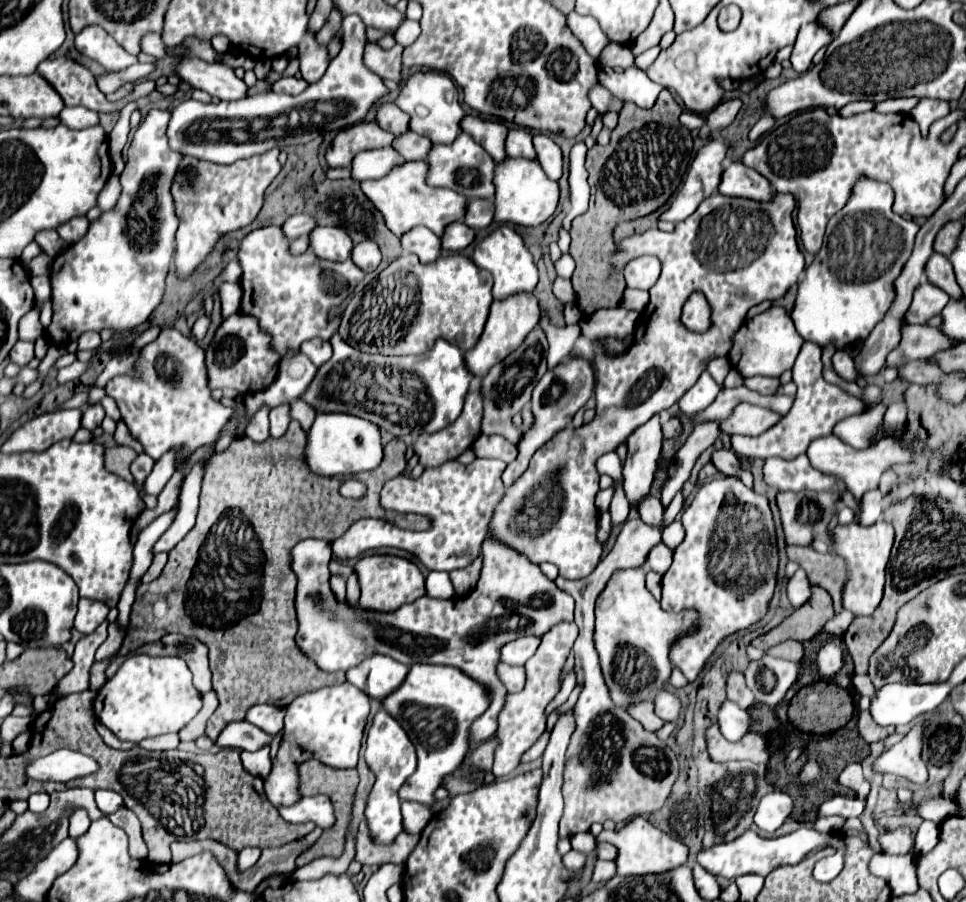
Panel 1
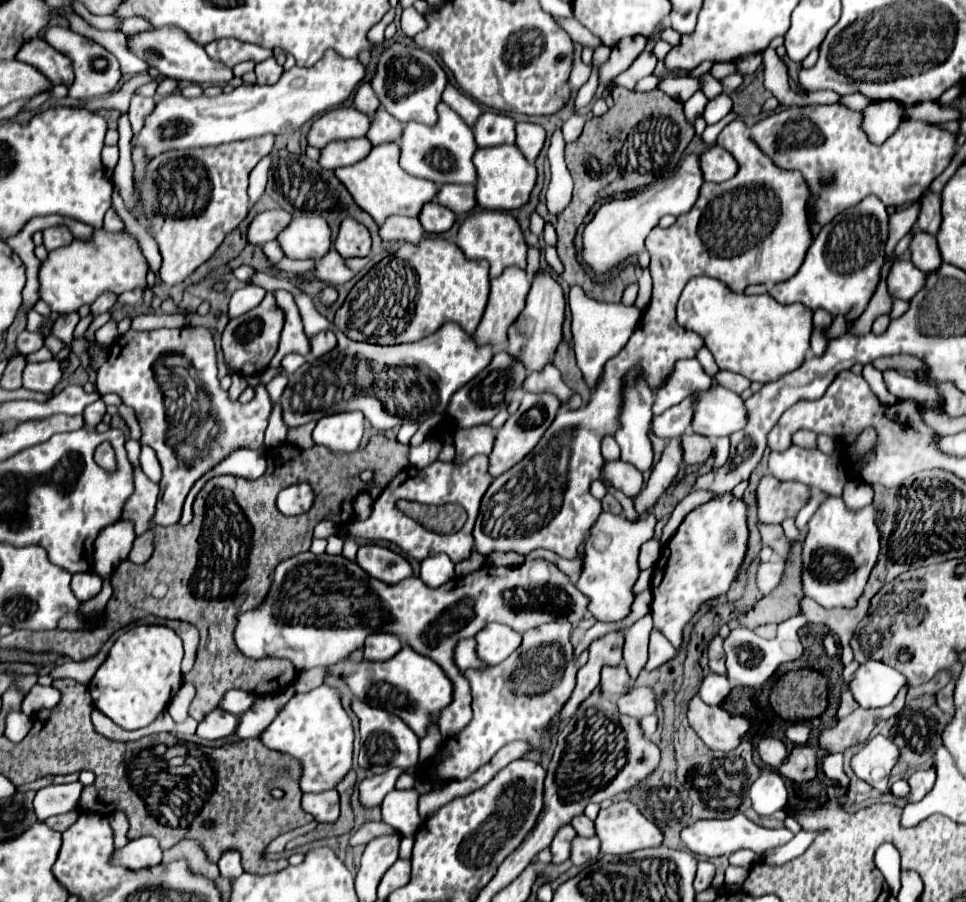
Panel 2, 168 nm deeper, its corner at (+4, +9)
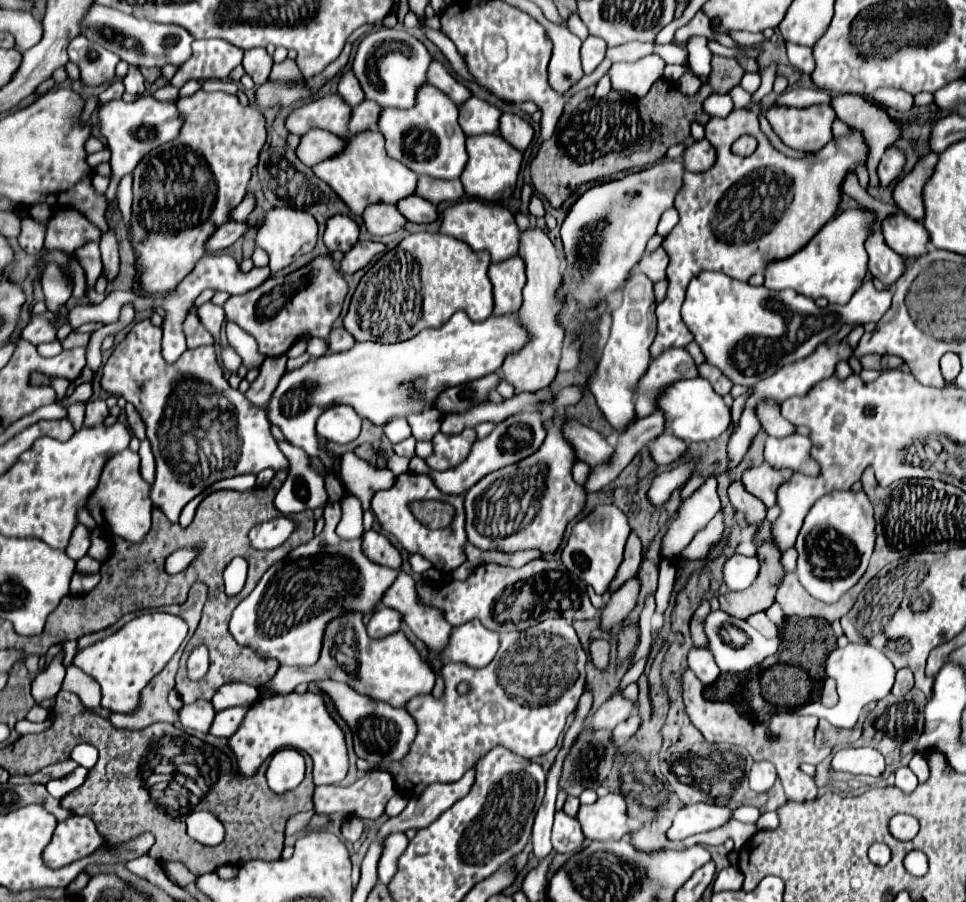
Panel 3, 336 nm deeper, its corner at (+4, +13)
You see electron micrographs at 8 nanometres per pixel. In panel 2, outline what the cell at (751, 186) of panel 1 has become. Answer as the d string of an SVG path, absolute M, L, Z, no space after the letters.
M720 145L708 149L700 157L700 167L704 173L704 181L712 181L712 183L724 183L732 179L734 173L738 173L736 159Z

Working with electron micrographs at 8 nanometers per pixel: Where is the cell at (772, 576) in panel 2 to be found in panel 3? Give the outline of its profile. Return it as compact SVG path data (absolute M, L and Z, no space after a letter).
M732 555L724 561L722 569L722 583L730 591L740 591L750 585L750 581L756 579L758 573L758 559L756 557L744 557L744 555Z

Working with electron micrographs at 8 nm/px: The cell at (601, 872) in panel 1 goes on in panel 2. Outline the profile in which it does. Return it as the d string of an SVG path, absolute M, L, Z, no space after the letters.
M576 837L572 841L572 863L574 865L586 865L590 861L596 861L600 857L600 841L598 837Z

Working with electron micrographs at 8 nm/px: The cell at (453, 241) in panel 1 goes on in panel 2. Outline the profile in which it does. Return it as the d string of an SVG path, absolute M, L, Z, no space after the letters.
M432 201L432 203L422 207L420 221L422 221L424 231L428 231L428 233L444 233L454 225L456 215L450 209L444 209L444 205Z

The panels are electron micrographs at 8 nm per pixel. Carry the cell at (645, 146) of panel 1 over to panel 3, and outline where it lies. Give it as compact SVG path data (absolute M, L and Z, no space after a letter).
M714 55L712 73L708 75L708 81L702 83L696 95L684 95L676 83L668 79L658 79L644 97L620 95L616 91L610 91L610 95L616 95L614 99L584 99L566 121L558 123L556 133L540 145L536 159L532 159L530 175L536 191L544 195L554 207L560 207L572 193L572 189L578 187L572 183L604 181L612 179L612 173L640 171L654 165L656 159L666 155L666 149L670 145L688 141L692 121L700 121L704 125L710 119L710 115L704 113L702 103L712 93L728 93L740 83L742 75L744 69L736 59Z

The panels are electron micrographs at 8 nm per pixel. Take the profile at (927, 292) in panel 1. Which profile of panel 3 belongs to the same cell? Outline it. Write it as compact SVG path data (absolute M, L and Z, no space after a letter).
M874 229L868 235L866 251L868 251L868 269L876 279L884 283L884 287L890 287L892 283L896 283L898 277L906 271L904 259L884 243L880 229Z

